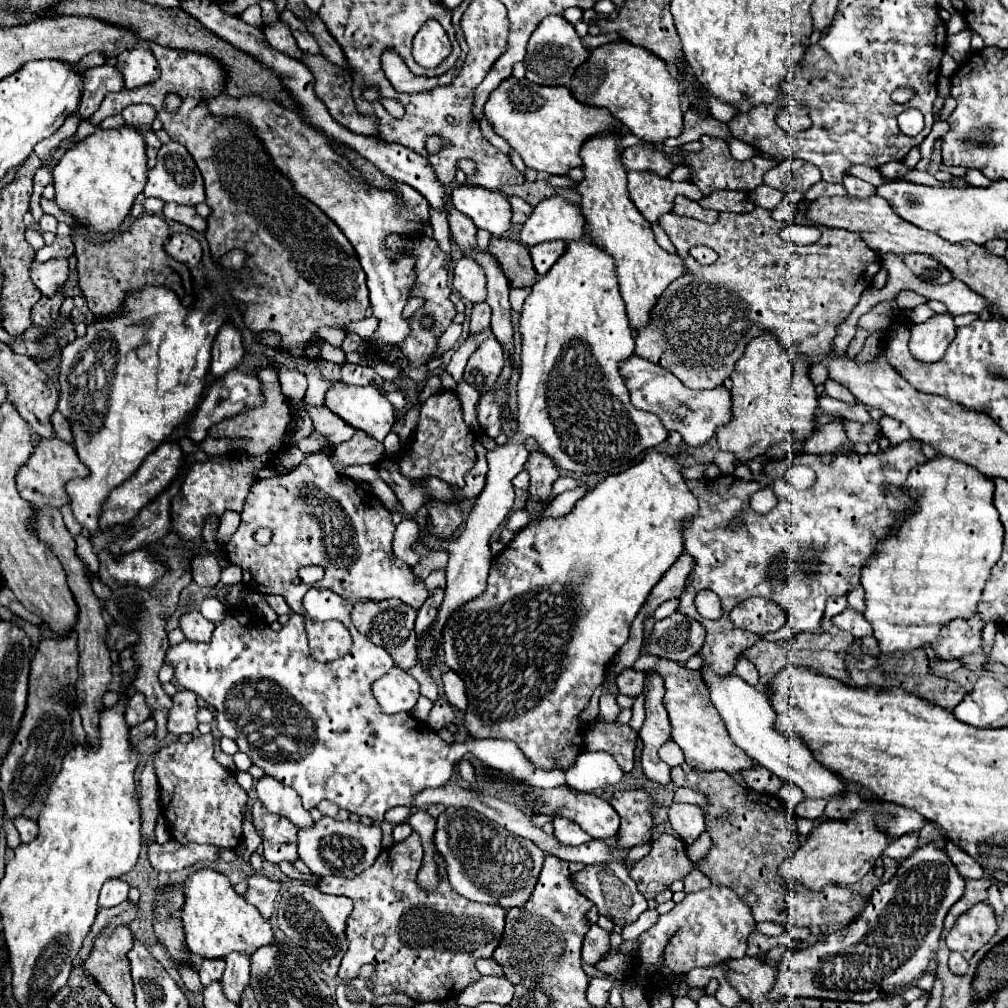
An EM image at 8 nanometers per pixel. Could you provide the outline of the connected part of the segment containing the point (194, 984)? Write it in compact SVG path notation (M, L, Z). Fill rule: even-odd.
M179 967L179 973L181 973L181 977L183 977L183 981L185 981L185 985L187 985L189 991L193 991L193 993L201 993L199 975L197 975L197 971L195 971L193 967Z

